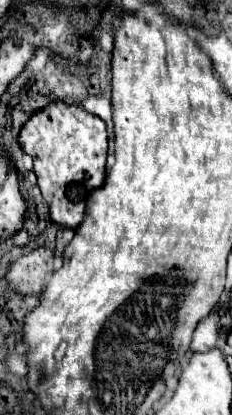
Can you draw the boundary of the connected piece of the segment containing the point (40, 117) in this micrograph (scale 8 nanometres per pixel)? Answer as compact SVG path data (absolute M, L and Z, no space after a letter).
M53 101L23 125L19 147L33 157L37 185L49 205L51 219L61 227L77 229L85 217L83 203L105 181L107 131L97 131L97 115L87 113L79 105Z

